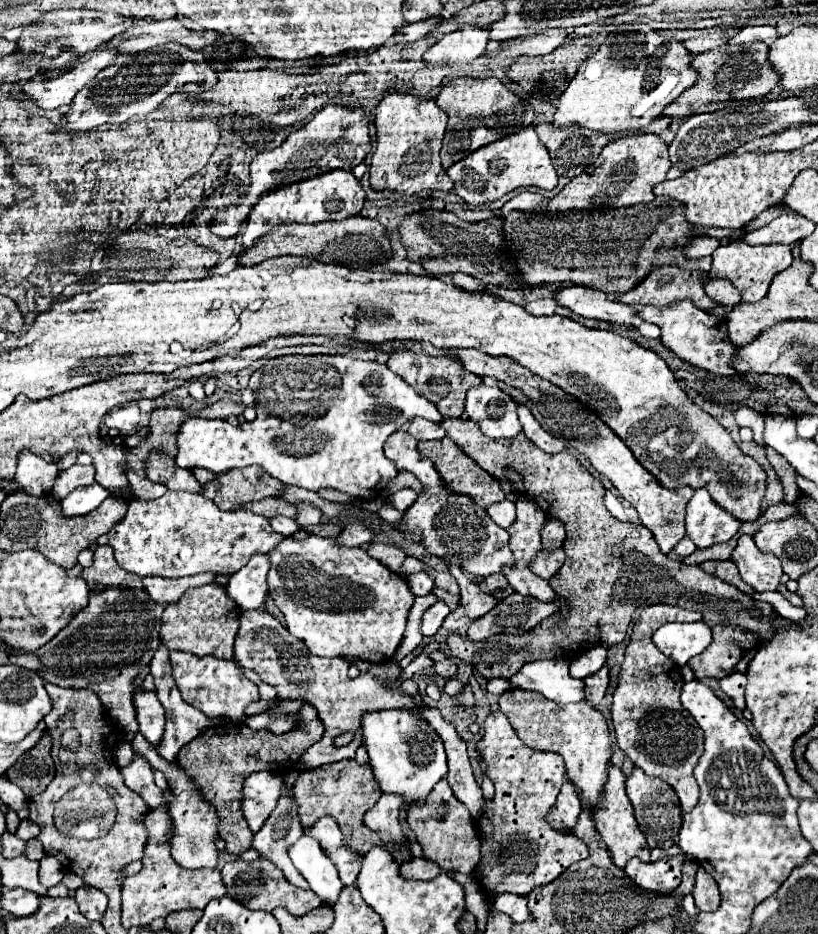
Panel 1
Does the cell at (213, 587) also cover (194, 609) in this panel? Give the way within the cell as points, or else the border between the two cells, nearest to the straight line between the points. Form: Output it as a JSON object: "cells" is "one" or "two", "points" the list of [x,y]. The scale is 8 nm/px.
{"cells":"one","points":[[198,594]]}

